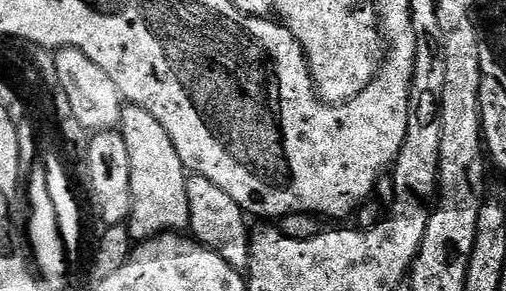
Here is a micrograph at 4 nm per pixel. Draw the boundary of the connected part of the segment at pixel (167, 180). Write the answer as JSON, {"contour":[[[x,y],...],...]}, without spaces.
{"contour":[[[124,105],[121,119],[121,133],[125,148],[129,148],[129,172],[131,173],[131,217],[129,229],[136,243],[146,242],[168,232],[183,232],[190,227],[189,192],[187,180],[189,171],[184,166],[169,132],[157,124],[149,112],[139,106]]]}

